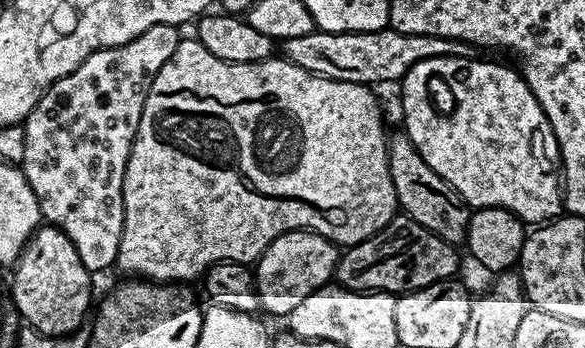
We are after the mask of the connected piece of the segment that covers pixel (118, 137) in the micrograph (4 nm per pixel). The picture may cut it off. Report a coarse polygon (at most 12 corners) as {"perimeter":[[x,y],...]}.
{"perimeter":[[178,28],[91,53],[25,118],[20,169],[90,273]]}

